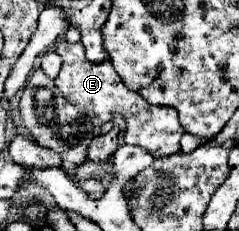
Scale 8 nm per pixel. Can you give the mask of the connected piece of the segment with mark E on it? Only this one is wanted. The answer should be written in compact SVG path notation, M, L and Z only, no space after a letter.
M62 39L58 43L56 53L62 57L62 69L58 77L54 79L60 93L70 101L72 105L84 109L92 121L92 125L100 127L106 121L112 121L114 117L122 117L126 121L126 139L124 143L138 145L148 149L154 157L166 157L180 151L180 137L184 135L184 129L180 125L178 113L172 107L158 107L144 101L144 97L132 89L128 89L122 81L122 77L112 67L110 59L104 59L102 63L92 63L86 59L82 43L68 43Z

